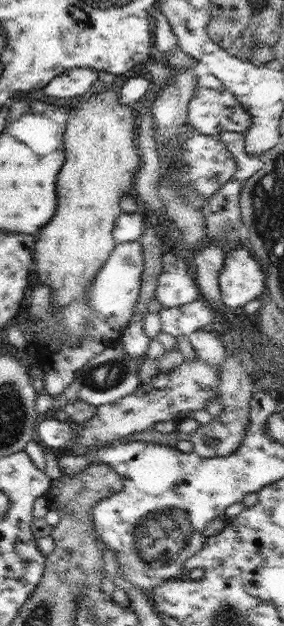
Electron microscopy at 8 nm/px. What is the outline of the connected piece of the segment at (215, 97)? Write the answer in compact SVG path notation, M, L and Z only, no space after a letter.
M211 73L200 77L198 81L198 87L195 88L195 93L191 95L191 101L187 105L187 122L191 127L215 138L219 138L223 131L245 134L247 127L251 127L251 114L239 104L231 91L223 87L221 81Z

